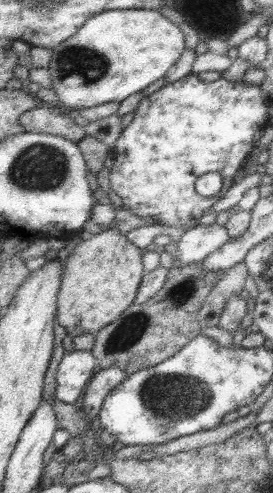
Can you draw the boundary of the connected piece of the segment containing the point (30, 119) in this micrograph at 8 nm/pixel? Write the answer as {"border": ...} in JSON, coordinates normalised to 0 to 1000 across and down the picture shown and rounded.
{"border":[[[216,215],[114,219],[81,229],[66,243],[95,268],[209,272],[275,290],[319,274],[304,256],[278,254],[256,231]]]}

